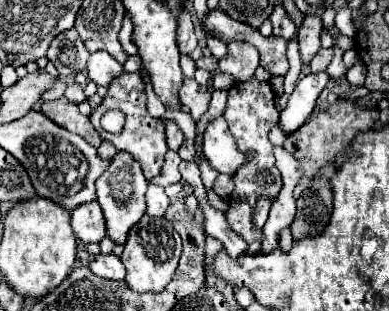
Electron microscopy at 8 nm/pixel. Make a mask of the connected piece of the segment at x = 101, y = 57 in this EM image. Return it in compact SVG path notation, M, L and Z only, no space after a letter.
M97 51L97 53L91 53L87 61L87 73L93 83L107 87L111 79L123 73L123 65L115 57L109 57L109 53Z

